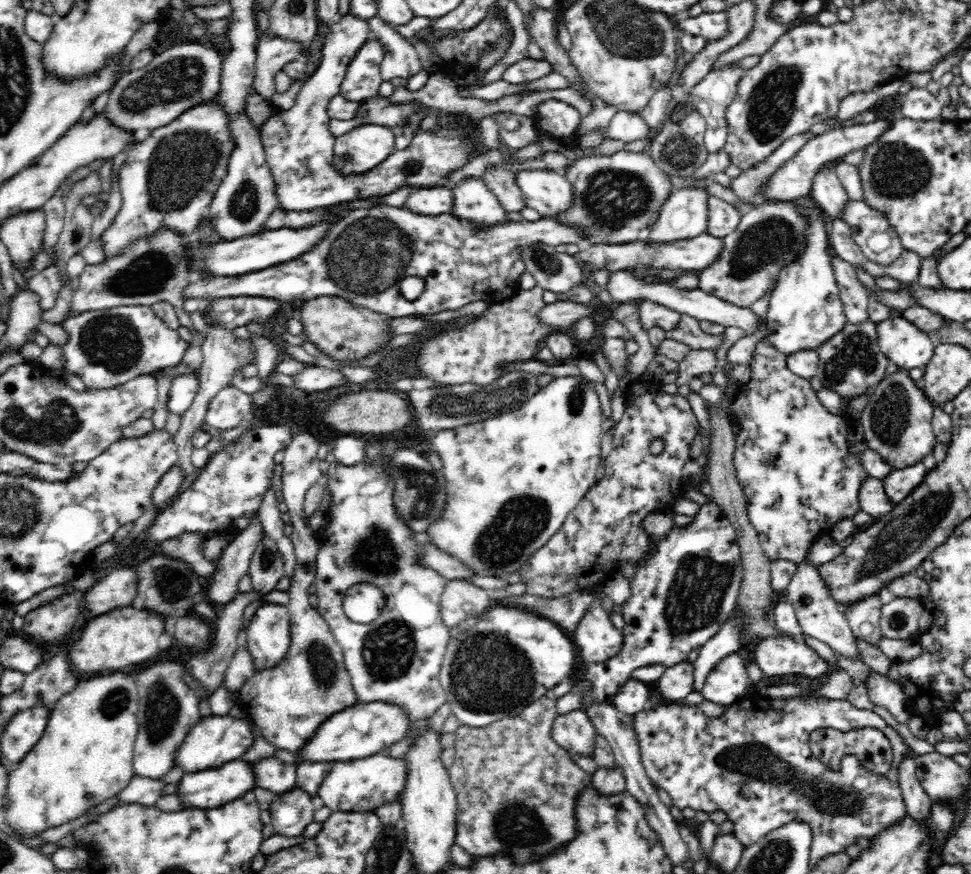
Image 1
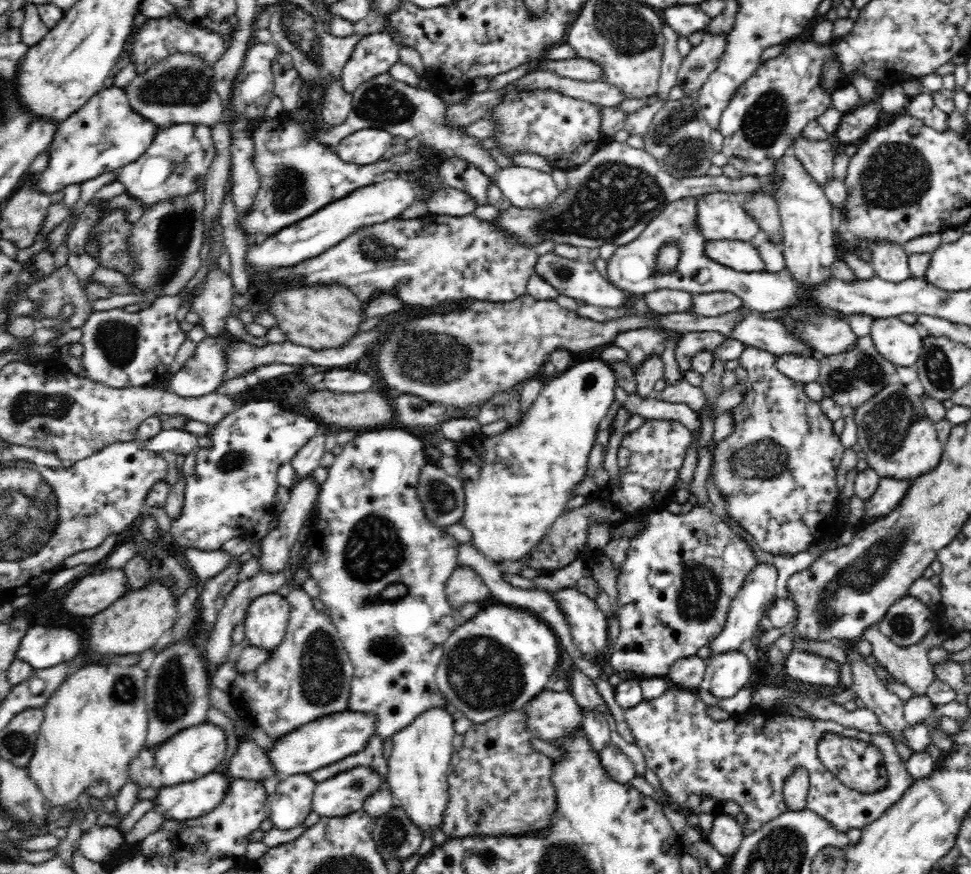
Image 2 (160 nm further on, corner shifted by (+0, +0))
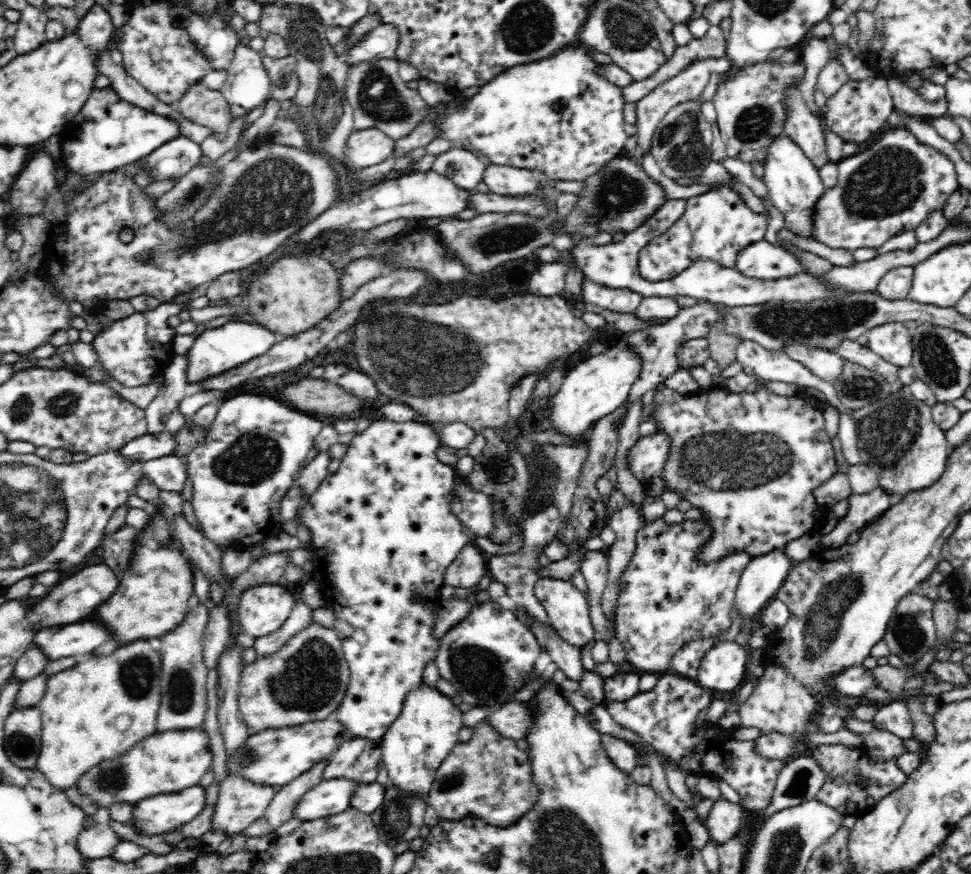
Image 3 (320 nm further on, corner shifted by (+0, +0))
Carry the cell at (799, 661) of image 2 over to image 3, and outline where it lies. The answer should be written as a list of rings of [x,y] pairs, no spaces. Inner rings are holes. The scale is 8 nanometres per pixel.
[[[856,665],[842,671],[834,680],[833,685],[842,694],[850,696],[865,696],[873,688],[879,686],[878,680],[874,677],[872,669],[864,665]]]

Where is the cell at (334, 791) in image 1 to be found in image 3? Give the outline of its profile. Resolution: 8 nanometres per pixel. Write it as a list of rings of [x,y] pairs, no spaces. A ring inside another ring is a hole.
[[[346,778],[325,779],[304,792],[304,796],[294,804],[292,818],[306,822],[344,812],[350,807],[350,796],[357,784]]]

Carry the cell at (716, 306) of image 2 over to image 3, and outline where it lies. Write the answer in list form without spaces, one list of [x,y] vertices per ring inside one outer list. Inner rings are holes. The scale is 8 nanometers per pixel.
[[[714,303],[700,304],[700,306],[692,306],[692,308],[681,308],[678,314],[671,319],[667,319],[663,325],[646,328],[645,330],[637,331],[632,334],[624,334],[620,338],[620,343],[633,348],[641,354],[643,358],[643,367],[640,376],[633,382],[629,395],[625,400],[626,410],[616,418],[614,429],[619,432],[621,424],[627,417],[627,410],[636,402],[640,401],[642,395],[648,390],[653,390],[658,382],[664,382],[668,377],[671,377],[676,371],[684,370],[677,359],[677,352],[685,342],[697,338],[706,338],[711,331],[714,322],[718,320],[718,311],[723,306],[718,306]]]

